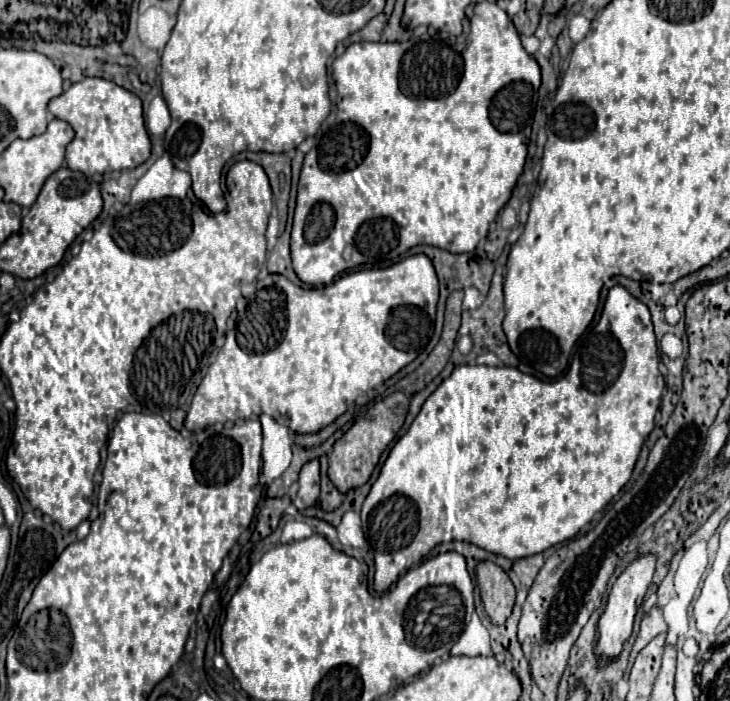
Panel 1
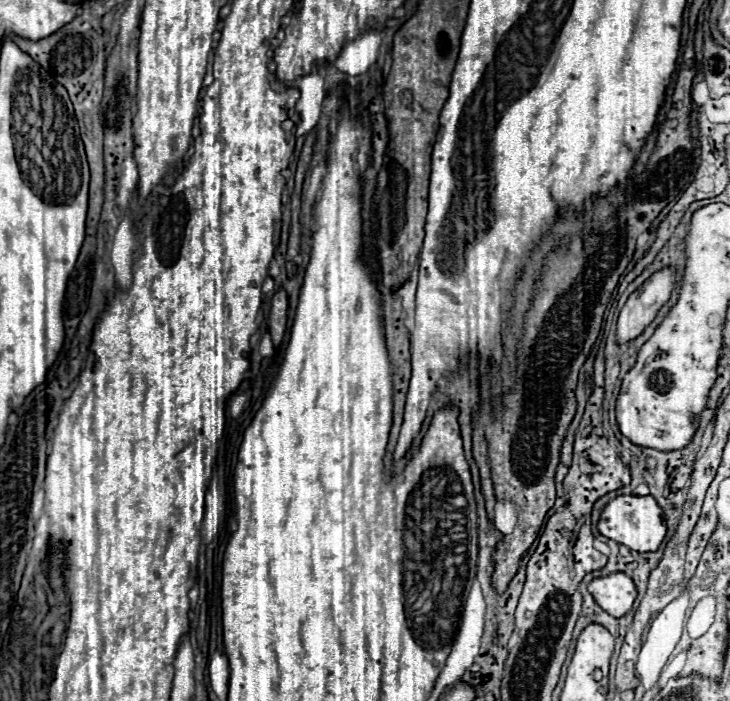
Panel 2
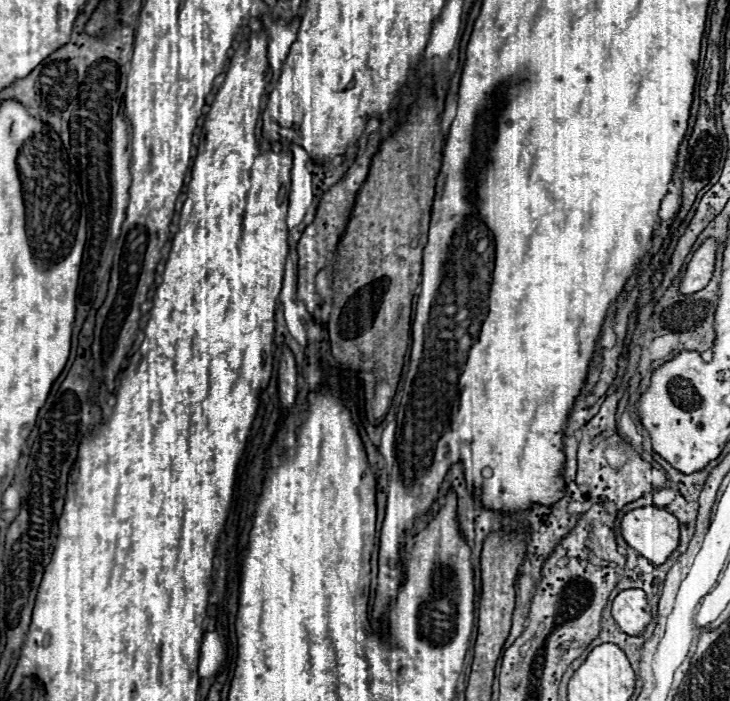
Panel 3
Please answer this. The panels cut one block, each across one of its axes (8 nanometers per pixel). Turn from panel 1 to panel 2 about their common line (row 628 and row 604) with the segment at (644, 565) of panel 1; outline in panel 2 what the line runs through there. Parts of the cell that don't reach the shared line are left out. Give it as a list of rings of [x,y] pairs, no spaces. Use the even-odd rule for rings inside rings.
[[[624,572],[594,578],[588,584],[588,592],[602,610],[610,612],[610,616],[624,616],[628,610],[632,610],[636,598],[634,582]]]

